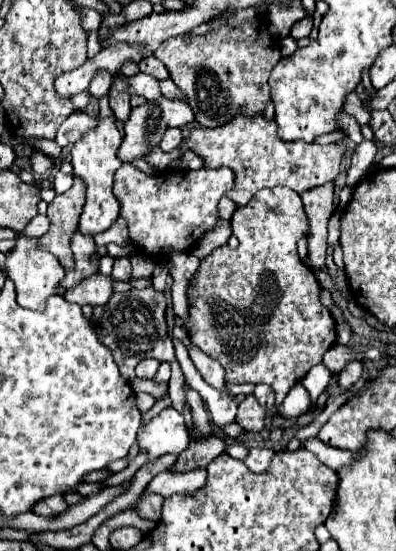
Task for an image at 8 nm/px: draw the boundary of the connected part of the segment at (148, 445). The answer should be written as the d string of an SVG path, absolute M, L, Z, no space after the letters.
M165 408L139 428L137 442L139 450L147 452L149 460L155 460L163 454L181 454L189 444L189 430L175 408Z

